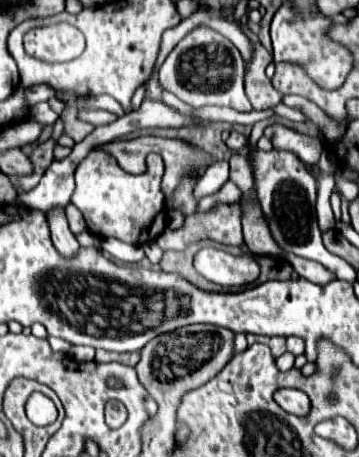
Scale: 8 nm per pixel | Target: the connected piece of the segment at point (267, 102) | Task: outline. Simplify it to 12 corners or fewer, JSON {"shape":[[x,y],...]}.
{"shape":[[252,41],[244,87],[254,109],[282,103],[264,63],[272,63],[262,43]]}

